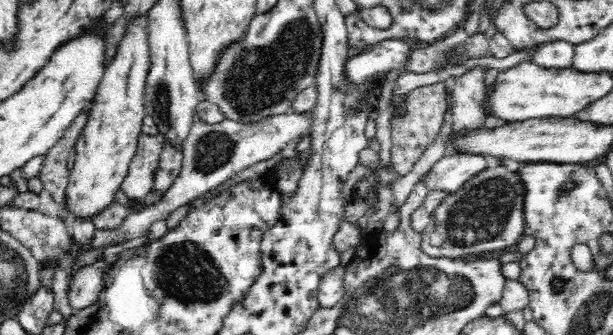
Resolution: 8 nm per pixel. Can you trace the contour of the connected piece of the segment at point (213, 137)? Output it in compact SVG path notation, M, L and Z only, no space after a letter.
M199 114L193 115L189 134L184 140L183 167L179 179L164 191L163 198L152 206L131 211L117 230L97 230L94 248L108 247L135 240L149 233L153 222L166 219L171 211L187 205L205 192L209 192L227 180L251 167L253 164L272 158L290 141L301 139L312 132L313 118L305 114L281 114L265 116L255 122L236 122L225 118L220 124L206 124Z

